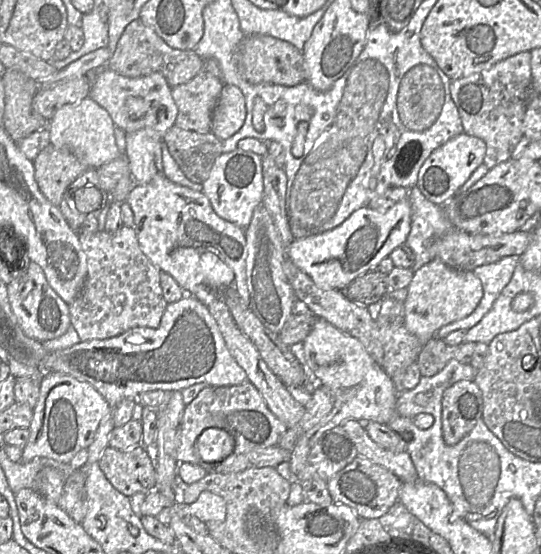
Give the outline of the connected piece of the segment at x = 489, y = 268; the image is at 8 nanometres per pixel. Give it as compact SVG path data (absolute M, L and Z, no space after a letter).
M508 255L500 260L483 264L473 269L473 273L481 280L483 296L477 307L466 317L441 327L435 337L442 340L451 332L475 326L489 311L503 288L510 281L520 260L519 255Z

